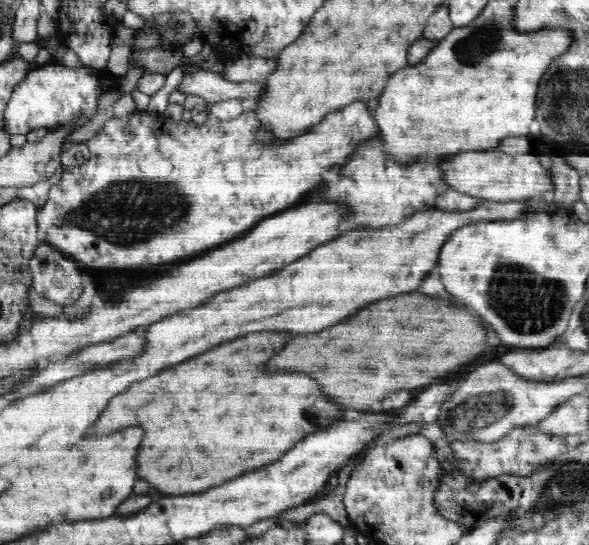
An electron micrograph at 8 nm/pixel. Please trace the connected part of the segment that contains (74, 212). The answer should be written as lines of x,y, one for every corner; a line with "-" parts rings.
355,102
355,104
345,106
339,112
333,112
329,116
325,116
325,120
321,124
309,126
304,134
289,138
285,142
276,140
272,136
270,127
261,121
259,113
250,109
244,110
243,114
235,119
218,119
210,115
202,125
195,124
188,118
181,119
178,122
165,120
165,124
161,126
161,132
157,136
157,144
155,144
153,142
153,115
149,115
146,111
135,110
130,115
116,119
111,118
93,138
86,141
91,156
89,162
83,164
83,166
73,166
69,170
64,170
61,180
49,188
49,198
45,204
41,208
37,208
38,233
43,242
50,244
53,248
56,248
68,258
81,263
84,268
89,270
93,270
93,268
97,270
97,268
119,268
119,266
127,268
127,266
163,264
163,262
173,262
177,258
183,260
185,256
195,256
195,252
205,251
205,248
213,248
213,246
219,247
219,244
223,244
227,240
235,240
245,233
250,233
261,221
265,221
267,216
271,216
275,212
281,212
281,210
285,211
285,208
289,208
295,200
309,196
313,193
313,188
323,182
321,172
325,172
333,164
347,162
349,154
353,156
357,152
355,148
363,146
361,140
373,138
373,134
381,134
379,130
381,128
377,128
367,104

